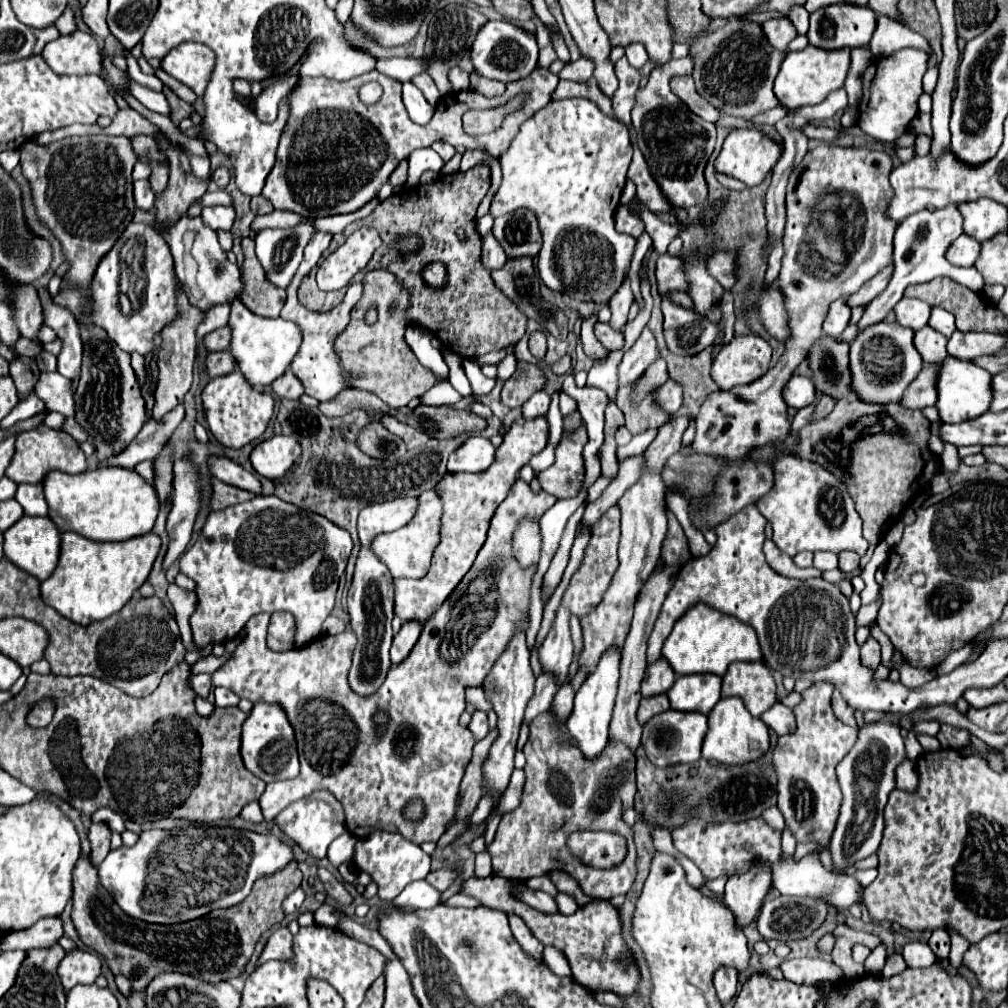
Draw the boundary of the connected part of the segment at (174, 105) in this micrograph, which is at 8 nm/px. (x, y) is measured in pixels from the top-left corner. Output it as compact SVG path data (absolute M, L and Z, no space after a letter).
M163 87L163 95L167 97L167 103L169 103L169 107L171 107L169 119L171 119L175 125L179 125L179 121L181 121L183 117L189 117L189 111L193 109L189 103L181 101L169 87Z

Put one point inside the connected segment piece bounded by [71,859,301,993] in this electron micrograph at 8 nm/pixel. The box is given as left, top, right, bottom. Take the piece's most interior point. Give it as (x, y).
(216, 947)

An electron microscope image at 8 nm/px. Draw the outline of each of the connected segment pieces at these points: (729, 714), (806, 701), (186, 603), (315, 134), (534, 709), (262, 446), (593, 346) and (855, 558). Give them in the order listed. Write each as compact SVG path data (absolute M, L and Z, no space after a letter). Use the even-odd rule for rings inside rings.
M739 697L721 699L711 709L707 719L709 719L709 729L707 729L707 735L703 739L703 751L701 751L701 755L705 759L713 759L713 761L727 763L727 765L739 765L739 763L747 763L747 761L761 757L769 749L767 725L761 719L753 717L745 709L745 705Z
M825 681L813 683L803 693L803 701L793 709L797 729L791 735L779 737L773 749L777 807L781 809L785 825L791 829L797 843L817 843L817 855L829 849L841 805L841 789L835 775L835 765L849 753L853 741L857 741L857 729L835 719L831 709L831 693L833 685L827 685Z
M175 583L169 585L167 595L169 595L169 601L171 601L173 609L175 609L175 619L177 625L179 625L185 649L187 651L199 651L199 647L191 639L193 635L191 635L191 625L189 625L189 619L195 613L195 607L197 607L197 595L193 591L185 591L185 589L177 587Z
M535 69L529 77L515 81L515 85L507 85L507 91L495 99L471 93L471 89L461 91L461 95L447 95L441 97L431 123L419 127L405 111L401 101L401 83L381 75L379 71L369 71L345 83L325 77L299 77L297 85L289 93L289 119L277 147L277 161L261 195L269 199L275 209L287 209L303 217L327 217L357 211L375 199L399 161L407 159L411 151L429 147L435 141L443 141L453 147L463 145L465 149L481 149L493 157L501 157L501 153L509 149L513 137L519 133L519 127L551 101L557 83L559 77L549 69ZM367 81L377 81L383 87L383 97L375 105L363 105L357 99L357 89ZM517 95L527 95L527 101L511 115L505 115L503 125L497 131L481 135L479 139L463 131L461 115L465 111L503 107Z
M539 675L535 679L535 693L533 693L533 697L527 703L523 723L529 725L539 713L547 711L549 705L551 705L551 699L555 697L555 693L557 693L557 689L553 689L553 681L549 681L549 677L541 677Z
M275 435L267 441L257 443L249 459L251 459L253 469L259 475L275 481L289 471L289 467L295 463L299 455L301 455L301 447L297 445L295 437Z
M591 317L591 319L583 321L583 325L581 325L581 341L583 341L583 351L587 353L587 357L597 363L597 361L603 361L611 351L605 349L603 345L599 345L599 341L595 339L595 335L593 335L593 325L595 323L597 323L597 317Z
M845 551L839 555L839 569L845 571L845 573L851 573L859 567L859 555L857 553L851 553L851 551Z

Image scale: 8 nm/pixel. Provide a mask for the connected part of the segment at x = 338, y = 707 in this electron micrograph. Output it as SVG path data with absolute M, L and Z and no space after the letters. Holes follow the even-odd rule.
M517 477L507 499L497 507L497 513L491 519L487 541L483 543L473 567L463 577L463 581L455 587L449 599L441 605L435 617L423 627L421 637L413 647L413 653L409 653L409 657L401 665L391 665L391 671L383 687L373 697L353 695L347 683L351 653L355 645L355 637L351 629L345 629L343 633L331 637L317 637L313 643L305 645L305 649L275 653L265 643L269 613L259 613L247 621L243 639L237 645L235 653L227 663L223 663L211 675L211 687L231 689L241 699L249 699L251 703L259 703L259 701L279 703L287 711L287 717L295 727L301 773L293 781L269 783L265 787L265 793L259 799L265 821L271 821L287 805L315 791L329 791L343 805L345 827L357 839L367 837L371 831L385 829L385 831L401 833L405 839L413 841L415 845L421 845L425 841L435 841L435 843L439 841L439 837L443 835L447 823L455 813L459 783L471 759L471 749L475 745L469 729L459 727L459 715L465 711L465 689L469 685L481 685L485 673L489 671L489 665L493 665L495 657L499 657L501 649L509 643L509 637L513 635L515 627L523 625L527 629L527 605L529 605L529 587L533 573L521 573L521 569L513 565L513 557L509 553L511 533L523 515L539 517L553 503L555 503L553 495L543 491L535 495L529 483ZM521 589L527 589L525 601L517 599L517 593L521 593ZM377 711L385 711L389 715L389 723L381 733L381 737L377 737L377 725L373 721L373 715ZM415 795L421 795L421 799L429 803L429 813L421 823L407 823L401 817L401 809L405 801Z

